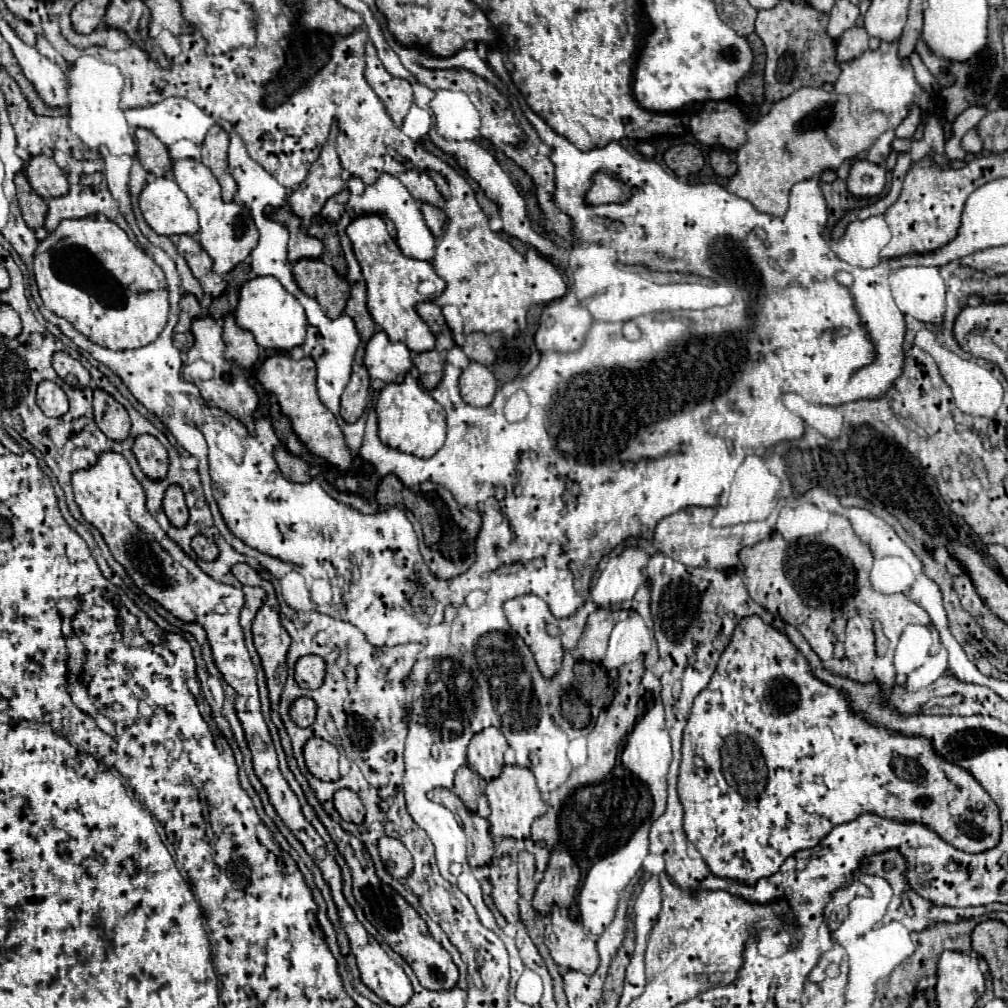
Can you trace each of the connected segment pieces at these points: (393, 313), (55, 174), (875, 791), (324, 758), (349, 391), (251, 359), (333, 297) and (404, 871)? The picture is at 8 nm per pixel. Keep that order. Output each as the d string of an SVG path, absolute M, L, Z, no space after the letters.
M374 213L356 217L348 225L346 233L354 245L356 259L360 261L360 267L364 273L364 281L368 287L368 311L370 311L372 319L386 331L390 341L400 341L400 343L408 345L408 349L414 353L434 349L434 343L436 343L434 333L416 313L416 303L424 299L418 293L420 281L424 281L424 279L434 281L436 289L446 287L444 279L440 279L436 275L432 261L418 261L418 259L410 259L410 257L402 255L400 247L386 231L384 219Z
M44 155L32 157L26 163L24 173L32 189L44 199L62 197L68 191L68 175L56 165L52 157L44 157Z
M750 615L750 617L742 619L742 623L738 623L730 645L720 655L718 667L716 667L710 683L694 699L694 705L692 705L692 711L690 711L690 717L688 717L688 723L684 729L684 739L682 739L678 795L680 795L680 803L684 805L684 833L686 833L688 841L698 849L698 853L706 861L708 869L718 877L744 881L748 885L754 885L762 877L774 875L792 853L816 847L836 825L848 823L862 813L876 813L880 817L894 819L894 821L922 823L930 831L940 835L946 843L950 843L952 847L966 851L966 853L988 851L988 849L996 847L1000 841L1000 815L996 815L996 803L982 789L982 785L974 779L974 775L970 771L942 759L942 755L938 755L938 751L934 751L934 745L926 737L914 737L914 735L908 737L908 735L902 735L888 727L872 725L870 721L860 717L852 709L852 703L846 697L846 693L842 689L830 687L828 683L822 683L820 679L816 679L812 675L810 663L794 647L794 643L790 643L790 639L786 635L782 635L782 631L778 631L776 627L770 627L768 623L764 623L758 615Z
M310 739L304 747L304 759L310 773L322 781L338 781L338 749L324 739Z
M364 351L356 353L356 361L354 361L354 371L352 371L352 379L346 385L346 391L342 393L342 407L340 407L340 415L344 417L344 421L354 423L358 421L358 417L362 415L366 403L368 403L368 393L370 393L370 375L362 363L362 355Z
M228 313L224 317L224 341L226 341L226 357L236 361L242 369L250 369L258 359L258 345L254 343L254 335L250 331L242 331L234 323L234 315Z
M300 259L298 263L294 263L294 279L296 279L296 283L300 285L300 289L306 295L314 297L322 305L324 313L330 319L336 319L336 317L340 317L344 313L346 299L350 297L350 283L344 277L340 277L330 265L326 265L320 259Z
M382 837L378 841L378 849L380 849L380 857L386 863L386 869L392 877L404 879L410 875L414 861L412 861L410 851L402 845L402 841L398 841L394 837Z

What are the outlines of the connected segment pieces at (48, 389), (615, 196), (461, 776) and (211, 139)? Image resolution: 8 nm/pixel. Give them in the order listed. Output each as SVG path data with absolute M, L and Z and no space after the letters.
M42 381L38 385L38 395L36 395L38 407L48 415L48 417L62 417L68 411L68 399L66 393L52 381Z
M598 173L594 177L594 185L586 195L586 203L594 203L594 205L604 205L604 203L614 203L614 201L622 201L630 195L630 189L620 183L618 179Z
M462 765L456 771L454 779L454 789L452 789L470 811L476 811L478 807L478 797L482 795L482 779L476 771L472 771L468 765Z
M214 125L214 127L210 127L210 131L206 133L204 143L200 145L200 155L202 155L200 161L218 179L218 183L222 187L222 199L224 201L232 201L236 191L238 191L236 181L228 171L228 157L226 157L228 143L230 143L228 133L220 125Z

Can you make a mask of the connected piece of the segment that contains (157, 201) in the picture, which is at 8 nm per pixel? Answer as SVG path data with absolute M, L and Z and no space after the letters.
M172 177L148 181L138 203L146 223L158 235L172 237L198 233L198 215Z

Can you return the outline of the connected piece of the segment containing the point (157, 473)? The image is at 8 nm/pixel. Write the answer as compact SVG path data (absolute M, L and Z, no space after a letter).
M138 435L132 447L142 471L150 479L164 479L168 473L168 453L154 435Z

